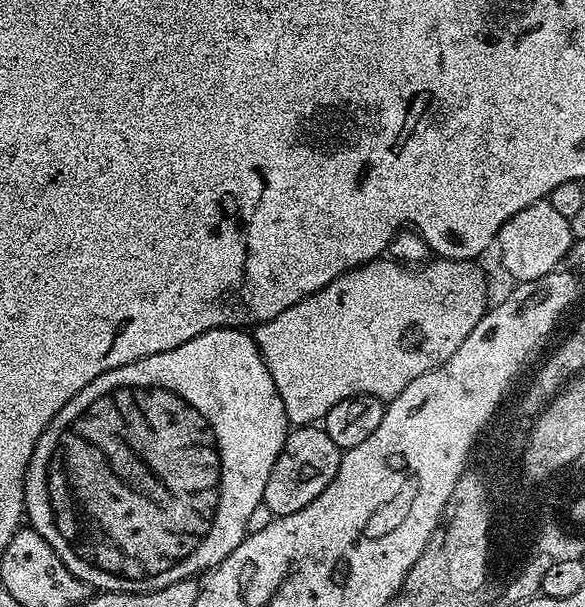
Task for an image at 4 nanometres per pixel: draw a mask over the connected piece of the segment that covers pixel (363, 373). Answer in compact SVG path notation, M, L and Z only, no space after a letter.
M436 257L418 268L412 268L394 260L367 262L364 266L346 270L341 276L337 276L337 280L325 284L325 288L321 288L316 294L310 294L305 300L285 308L285 312L281 312L281 316L273 316L273 320L254 327L253 337L269 368L269 376L273 376L273 384L277 384L277 392L285 404L288 423L295 428L318 423L325 416L325 412L329 412L329 408L333 408L333 404L341 404L341 400L356 398L358 394L372 394L384 400L396 398L406 386L413 384L413 380L417 380L417 376L425 376L425 372L445 364L445 360L449 360L449 356L453 356L453 352L457 352L457 348L461 348L465 336L469 336L469 332L473 332L473 328L477 328L481 316L486 314L489 309L487 278L483 275L482 268L475 265L479 264L462 258L441 257Z

